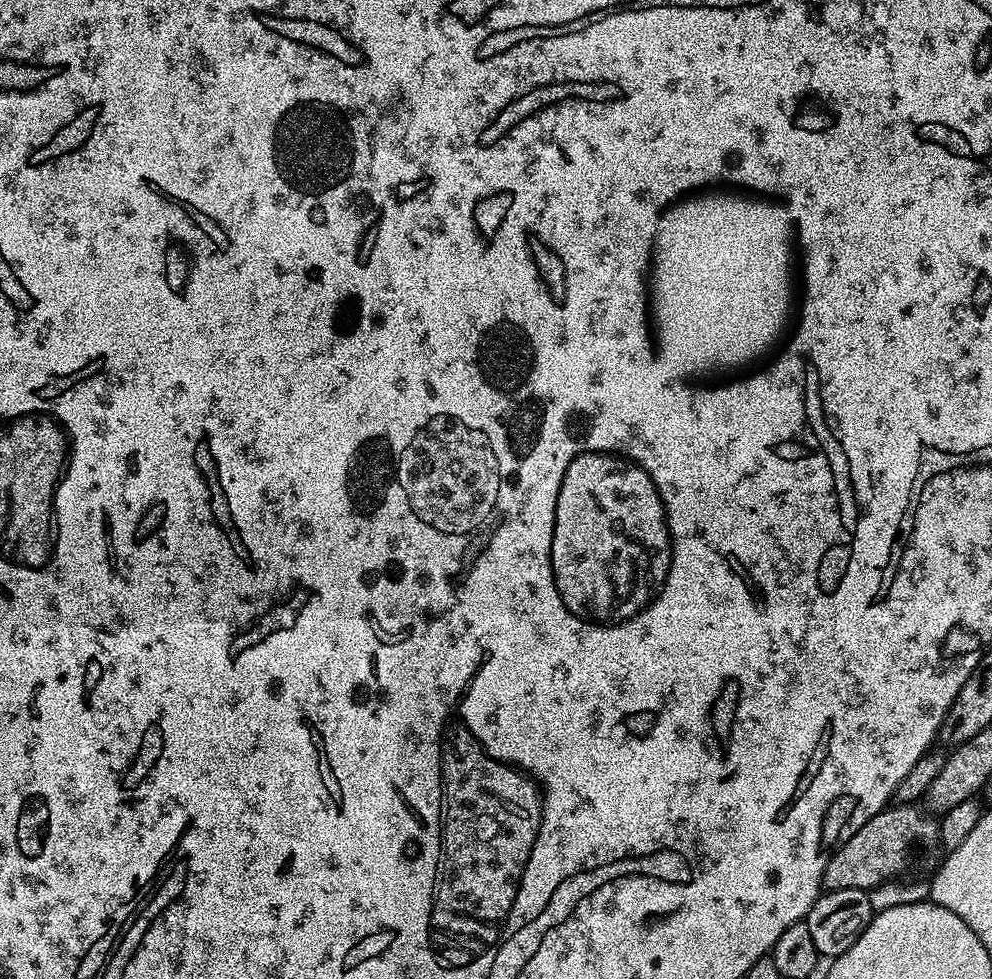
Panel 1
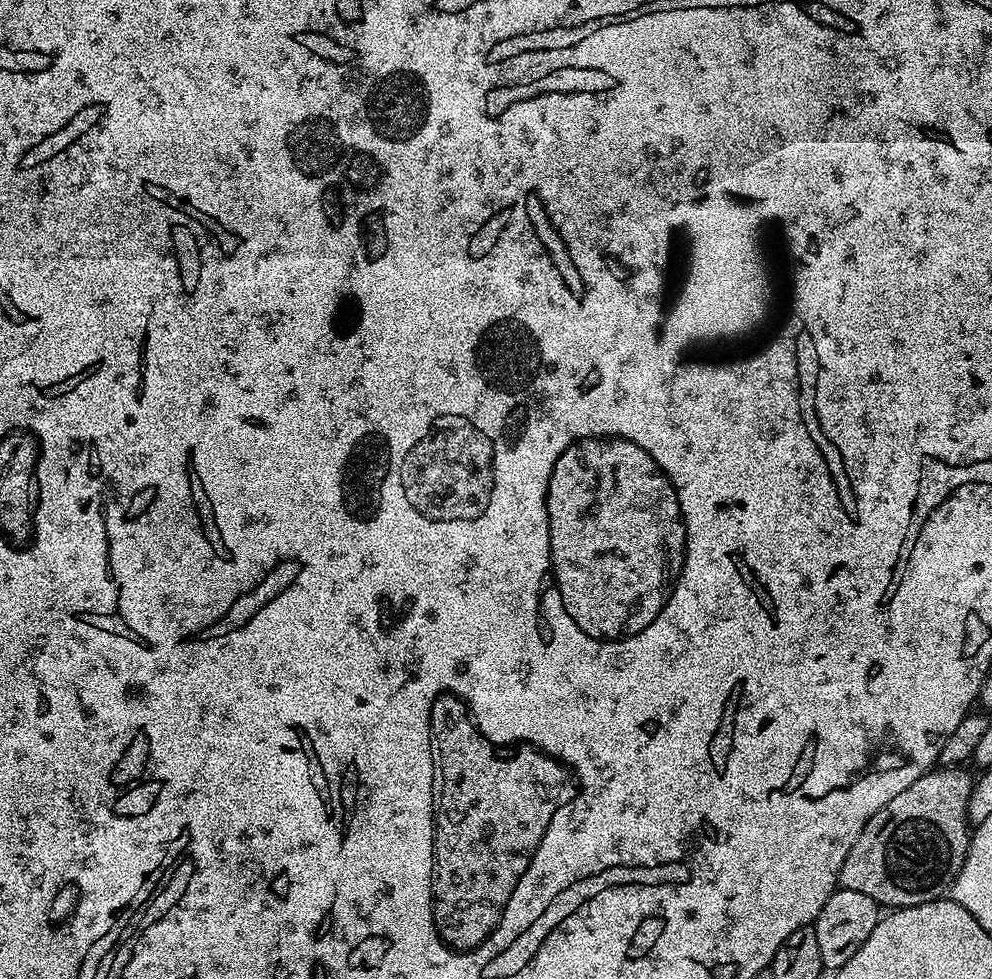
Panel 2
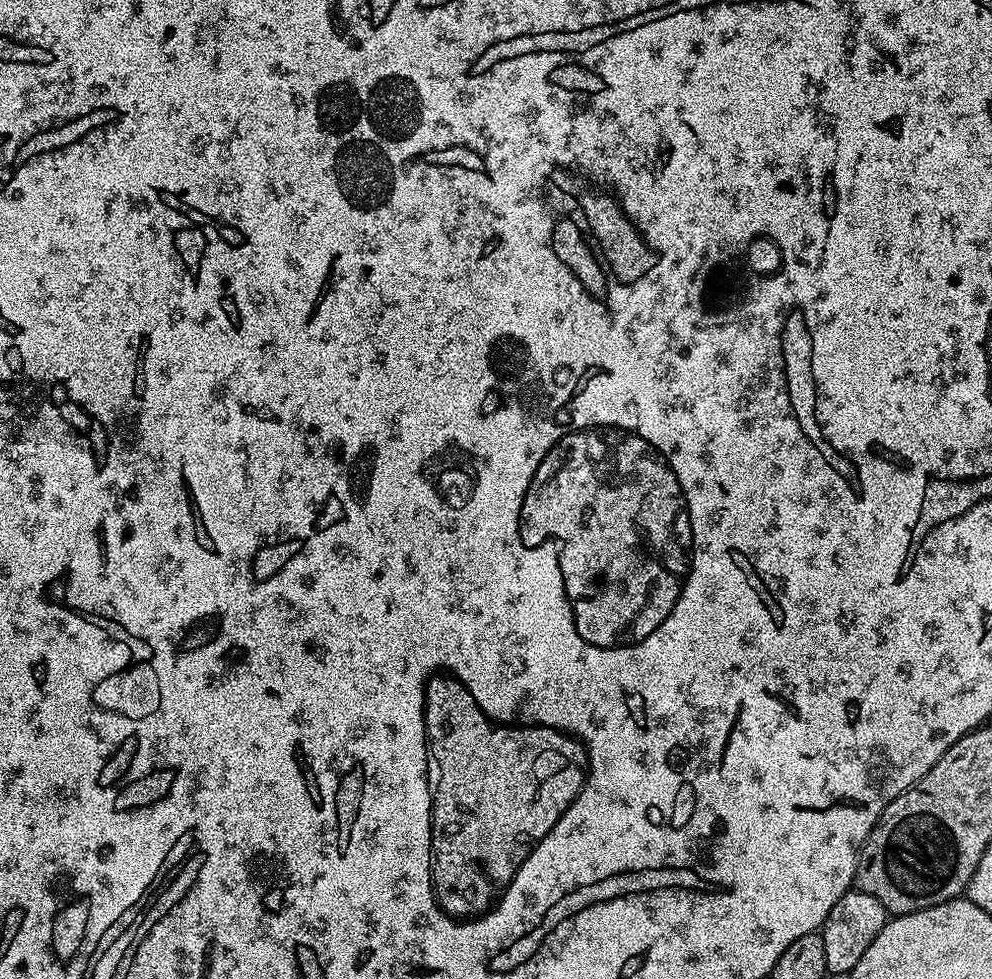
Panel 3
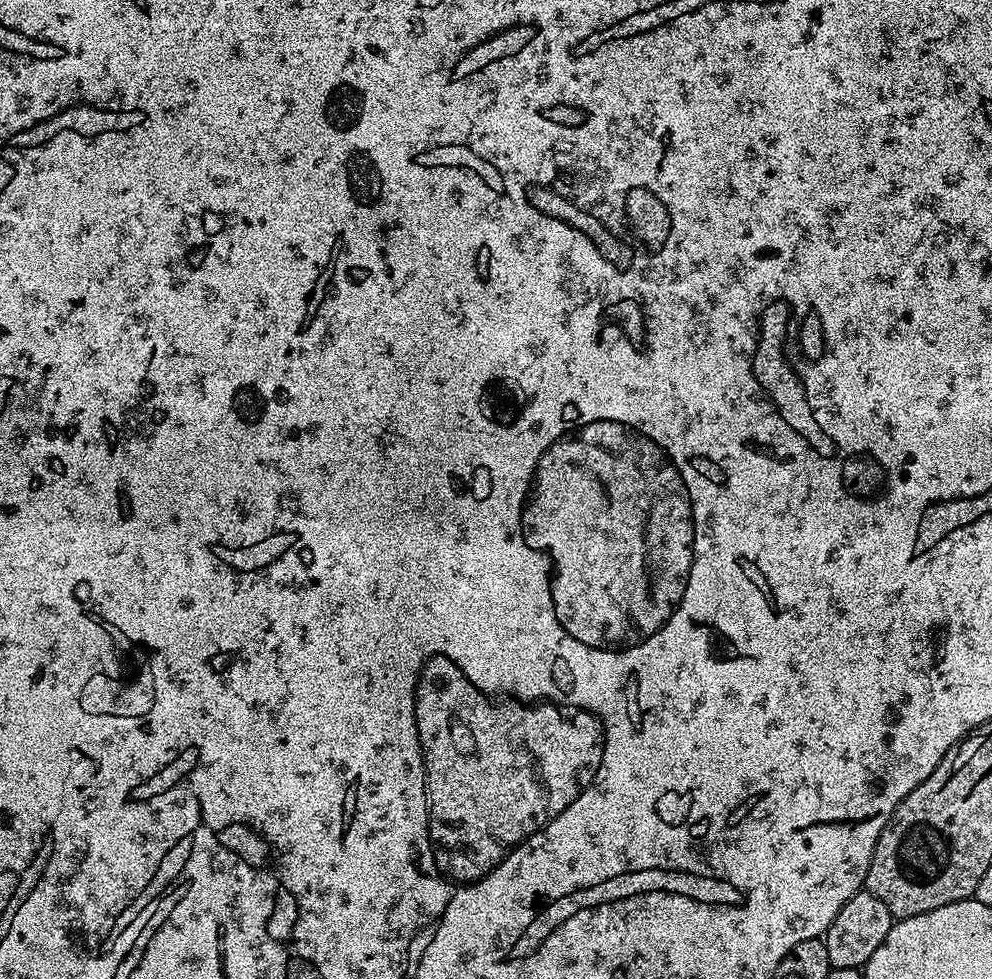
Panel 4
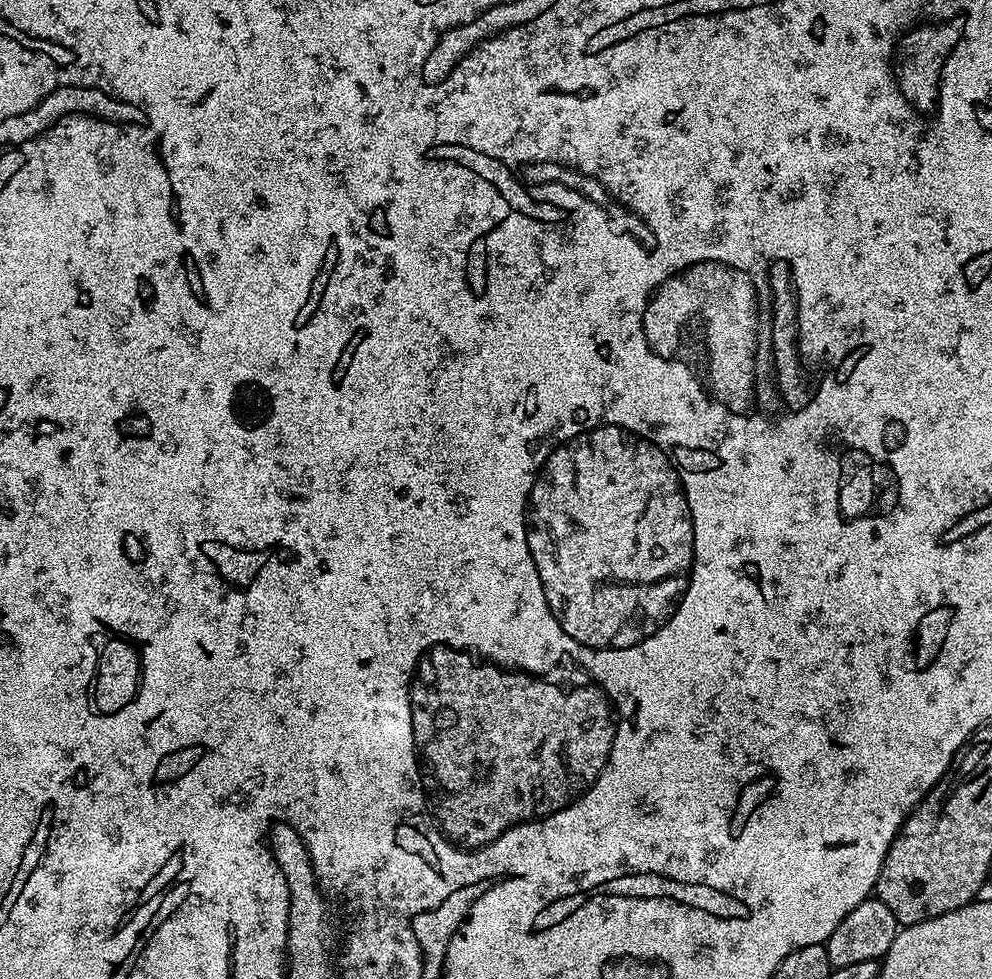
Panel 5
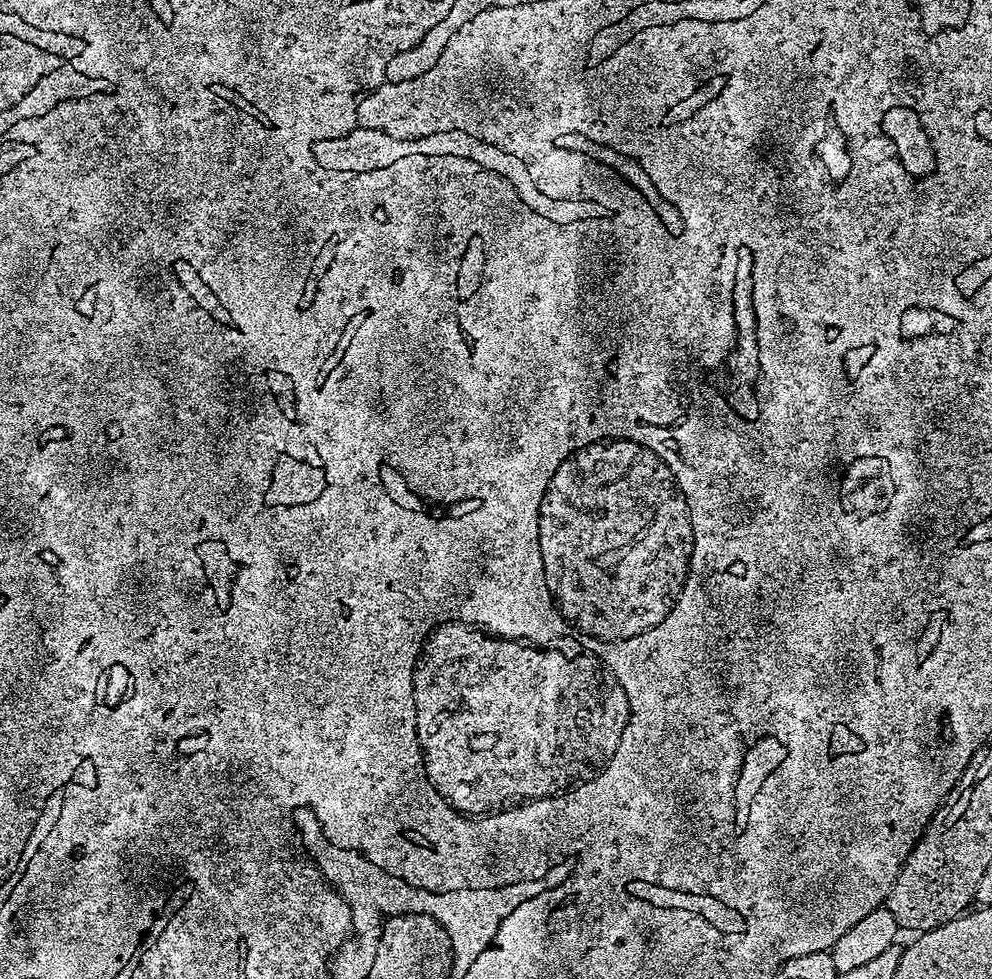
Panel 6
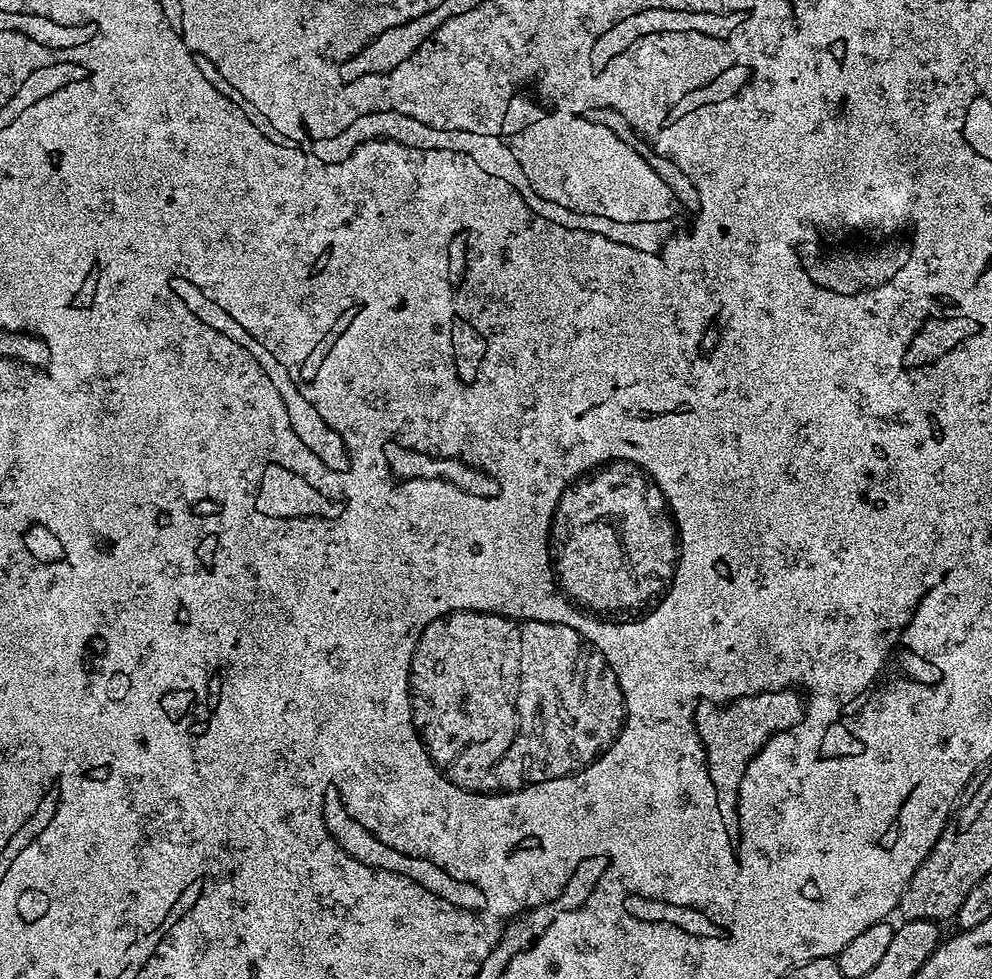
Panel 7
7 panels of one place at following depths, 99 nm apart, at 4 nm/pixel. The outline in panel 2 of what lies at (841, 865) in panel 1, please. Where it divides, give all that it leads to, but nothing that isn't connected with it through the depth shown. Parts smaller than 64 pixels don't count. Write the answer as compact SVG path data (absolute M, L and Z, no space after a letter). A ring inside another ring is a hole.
M936 766L925 776L918 778L914 786L906 786L898 798L886 802L870 822L858 834L854 846L850 846L850 854L846 854L846 862L842 862L839 887L846 890L858 890L858 894L866 894L866 898L874 898L874 902L888 910L909 908L925 904L931 900L941 899L951 889L958 870L966 862L968 841L970 839L970 823L967 806L974 783L974 776L964 766Z

